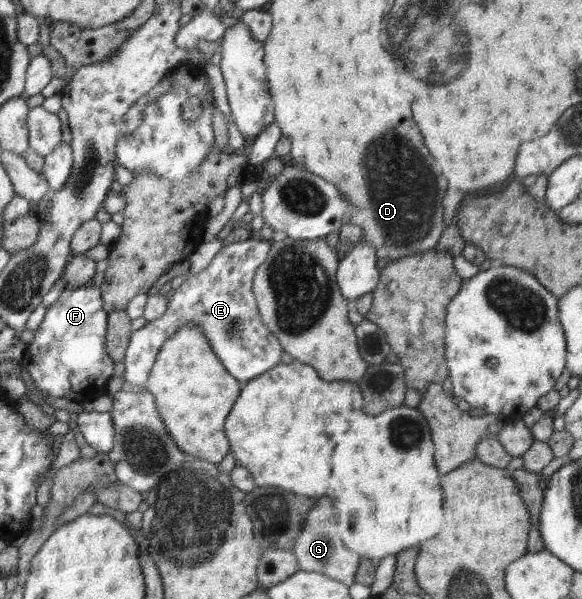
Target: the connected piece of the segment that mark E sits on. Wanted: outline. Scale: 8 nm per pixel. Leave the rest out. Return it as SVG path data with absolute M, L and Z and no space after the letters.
M249 239L222 246L207 268L186 276L165 312L159 318L147 321L131 335L125 351L123 380L133 386L145 384L159 349L185 323L201 329L227 372L242 384L281 363L284 350L260 319L252 291L256 270L267 258L271 245L272 241Z

